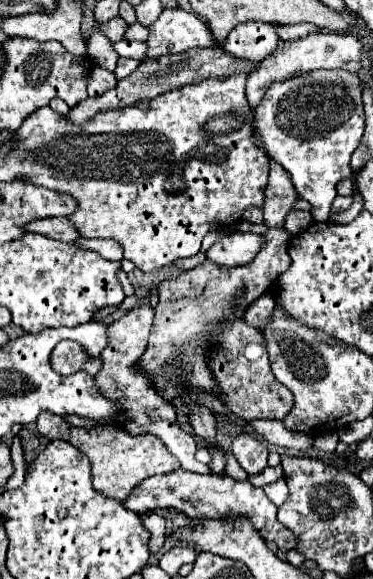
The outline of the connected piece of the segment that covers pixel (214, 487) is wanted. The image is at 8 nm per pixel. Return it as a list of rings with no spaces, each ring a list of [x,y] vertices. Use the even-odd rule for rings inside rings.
[[[180,468],[178,472],[166,476],[152,476],[148,480],[142,480],[142,484],[138,484],[138,488],[134,488],[130,498],[126,500],[126,508],[140,514],[154,512],[158,508],[172,508],[188,516],[190,520],[228,520],[230,516],[244,516],[258,530],[260,538],[266,544],[274,544],[282,550],[292,550],[298,544],[298,538],[278,522],[276,504],[268,500],[262,488],[252,486],[248,480],[238,482],[226,476],[204,476]]]

